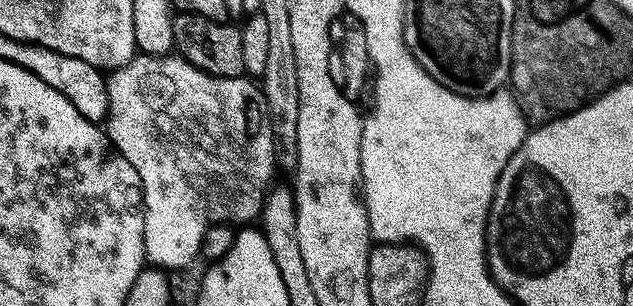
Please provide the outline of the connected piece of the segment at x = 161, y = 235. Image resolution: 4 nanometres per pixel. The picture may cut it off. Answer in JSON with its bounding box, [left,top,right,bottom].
[106,54,277,270]

